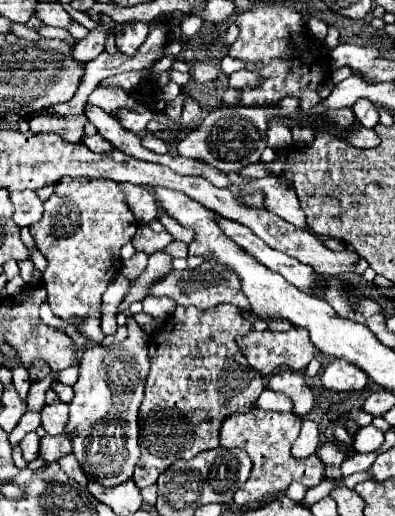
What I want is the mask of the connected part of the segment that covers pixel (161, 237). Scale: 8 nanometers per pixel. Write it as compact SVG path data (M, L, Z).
M140 225L134 239L132 239L132 245L134 245L136 251L152 255L156 251L164 251L166 245L170 245L172 241L174 241L174 237L168 231L154 233L148 225Z

